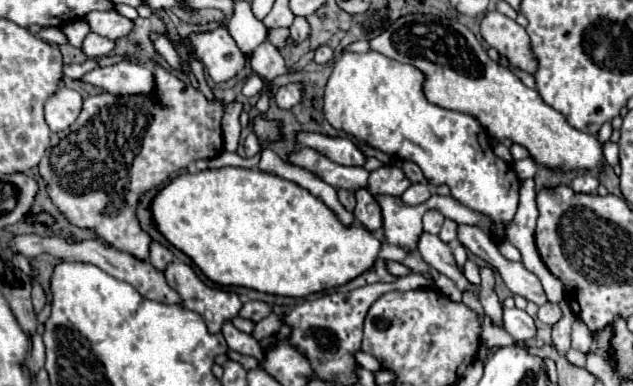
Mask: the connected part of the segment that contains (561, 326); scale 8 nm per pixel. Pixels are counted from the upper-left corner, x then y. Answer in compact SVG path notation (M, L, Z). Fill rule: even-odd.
M560 301L558 305L562 309L562 319L552 327L552 343L560 355L566 355L570 349L570 327L572 327L576 317L566 301Z

